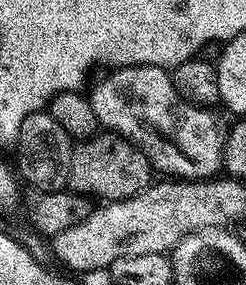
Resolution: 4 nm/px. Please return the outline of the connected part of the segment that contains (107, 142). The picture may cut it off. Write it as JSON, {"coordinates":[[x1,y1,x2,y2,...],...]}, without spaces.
{"coordinates":[[101,131,89,141,79,142,73,148,68,180,68,189,73,193,81,193,83,197,100,203,121,201,137,197,143,189,153,184,153,181,154,170,148,162,148,156,140,149,135,149,126,138,117,133]]}

